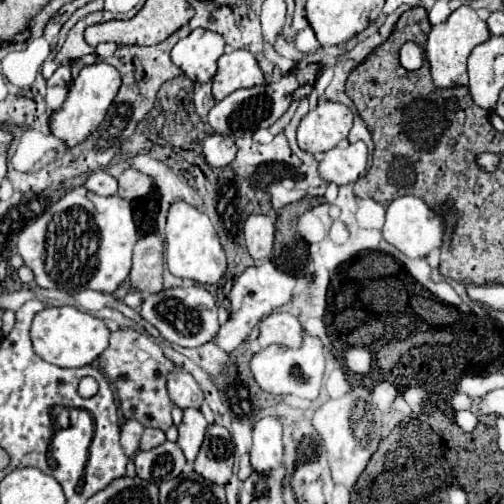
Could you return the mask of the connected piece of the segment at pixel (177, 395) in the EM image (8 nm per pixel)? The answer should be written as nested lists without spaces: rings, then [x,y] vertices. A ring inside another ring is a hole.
[[[174,367],[174,371],[168,373],[168,393],[170,393],[170,399],[180,409],[200,407],[202,399],[204,399],[204,395],[202,395],[198,383],[194,381],[194,377],[180,367]]]

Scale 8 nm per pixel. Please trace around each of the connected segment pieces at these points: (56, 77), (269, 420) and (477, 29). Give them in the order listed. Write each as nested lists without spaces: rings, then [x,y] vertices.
[[[60,65],[56,71],[54,71],[54,75],[48,79],[48,85],[52,87],[52,85],[66,85],[66,83],[70,83],[72,81],[72,75],[70,75],[70,67],[68,65]]]
[[[266,415],[254,423],[254,443],[250,461],[254,471],[270,473],[282,463],[282,427],[274,415]]]
[[[468,5],[458,7],[444,23],[434,25],[428,43],[426,43],[426,57],[432,65],[432,81],[440,89],[448,89],[454,85],[468,85],[468,73],[466,73],[466,59],[470,57],[472,49],[486,41],[490,37],[490,31],[486,27],[486,21],[482,21],[476,11]]]

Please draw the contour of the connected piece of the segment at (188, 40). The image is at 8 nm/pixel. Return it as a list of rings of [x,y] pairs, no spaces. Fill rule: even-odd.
[[[196,29],[174,45],[172,63],[192,81],[206,83],[216,73],[216,61],[224,53],[224,45],[222,35],[208,29]]]

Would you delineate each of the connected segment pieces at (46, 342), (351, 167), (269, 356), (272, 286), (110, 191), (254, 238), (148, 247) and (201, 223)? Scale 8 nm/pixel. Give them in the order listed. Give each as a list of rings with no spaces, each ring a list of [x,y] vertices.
[[[48,307],[34,317],[30,335],[32,335],[34,351],[44,361],[58,367],[76,369],[76,367],[90,365],[102,355],[102,351],[108,347],[110,329],[104,325],[102,319],[90,313],[78,311],[76,307]]]
[[[342,141],[340,145],[324,153],[324,159],[320,161],[320,177],[328,183],[348,185],[366,171],[366,163],[368,149],[364,143]]]
[[[304,333],[304,343],[298,349],[270,345],[258,351],[250,361],[250,369],[252,369],[256,383],[272,395],[298,395],[306,399],[316,399],[320,391],[324,363],[326,359],[324,359],[322,341],[310,333]]]
[[[270,261],[256,265],[256,267],[248,267],[234,283],[232,291],[230,291],[230,309],[232,315],[230,319],[220,327],[218,335],[214,337],[214,343],[224,349],[224,351],[234,351],[244,339],[248,339],[250,331],[254,329],[256,323],[260,323],[266,315],[270,315],[272,311],[276,311],[278,307],[286,305],[292,299],[292,291],[296,285],[296,277],[288,275],[280,269],[276,269]]]
[[[94,171],[88,175],[84,187],[96,195],[102,195],[102,197],[108,197],[108,195],[114,195],[116,189],[118,189],[118,181],[108,175],[106,171]]]
[[[250,215],[244,223],[244,237],[252,259],[270,259],[274,241],[274,219],[266,215]]]
[[[146,235],[136,243],[132,259],[134,265],[130,271],[130,281],[134,289],[150,293],[162,291],[162,271],[164,271],[162,249],[164,245],[158,235]]]
[[[184,201],[174,203],[168,213],[166,265],[172,275],[180,279],[192,279],[194,283],[200,283],[200,285],[214,285],[226,273],[226,255],[208,215]]]

